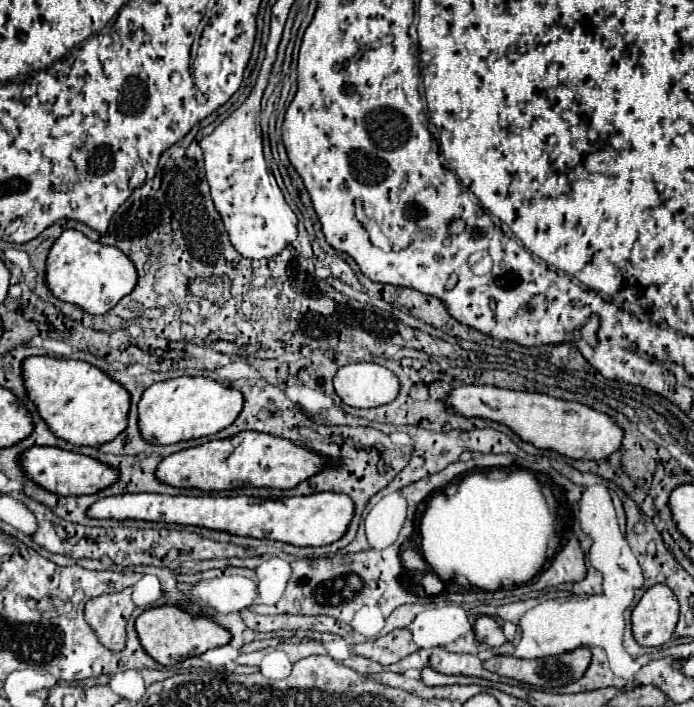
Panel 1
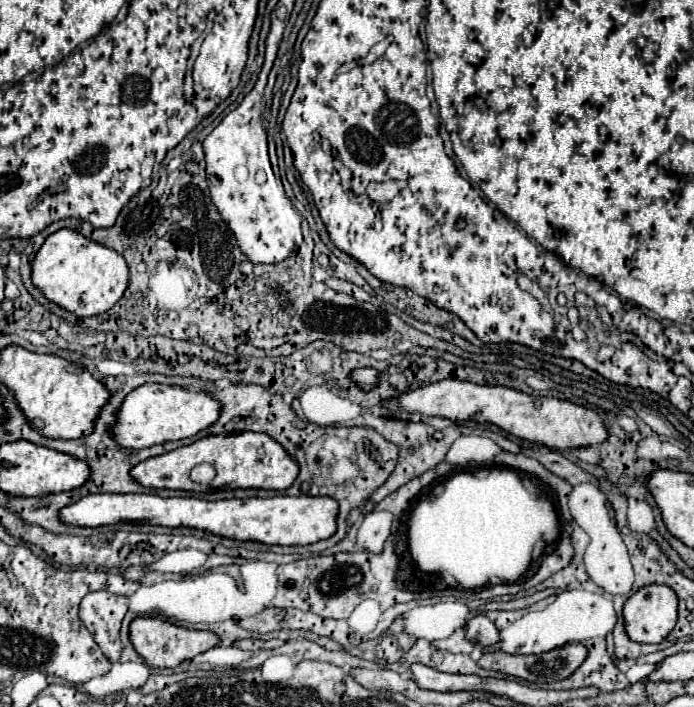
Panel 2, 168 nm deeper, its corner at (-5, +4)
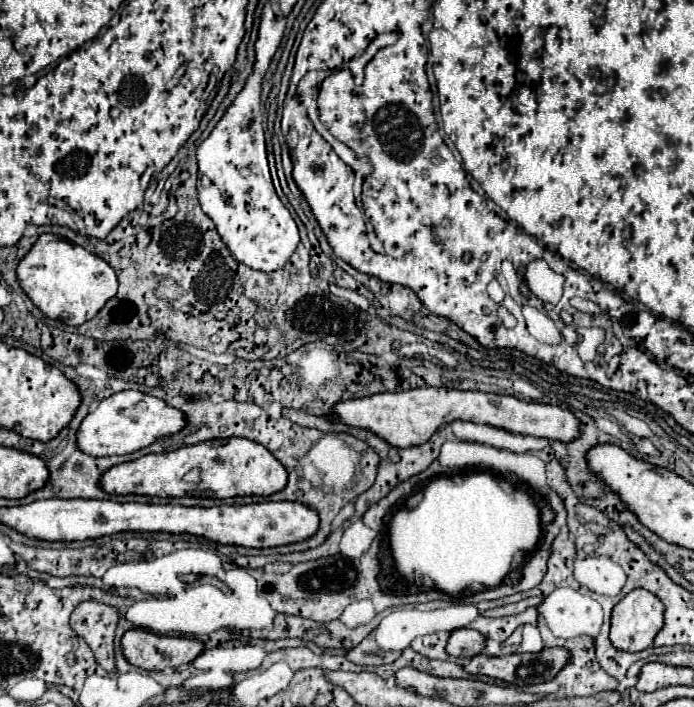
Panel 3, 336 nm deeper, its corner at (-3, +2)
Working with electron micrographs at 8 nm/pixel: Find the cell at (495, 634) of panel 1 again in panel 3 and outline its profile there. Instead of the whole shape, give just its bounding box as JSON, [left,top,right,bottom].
[445,628,485,658]

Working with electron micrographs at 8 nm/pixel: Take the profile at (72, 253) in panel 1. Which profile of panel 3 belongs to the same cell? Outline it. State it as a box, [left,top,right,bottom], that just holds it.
[17,234,119,326]

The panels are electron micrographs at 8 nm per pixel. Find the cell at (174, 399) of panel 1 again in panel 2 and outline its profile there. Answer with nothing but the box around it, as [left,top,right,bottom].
[111,384,219,448]

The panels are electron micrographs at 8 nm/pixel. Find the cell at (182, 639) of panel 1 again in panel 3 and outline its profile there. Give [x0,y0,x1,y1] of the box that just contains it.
[121,628,205,672]

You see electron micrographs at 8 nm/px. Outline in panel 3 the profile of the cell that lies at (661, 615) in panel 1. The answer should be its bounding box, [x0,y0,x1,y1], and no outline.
[609,588,665,652]

